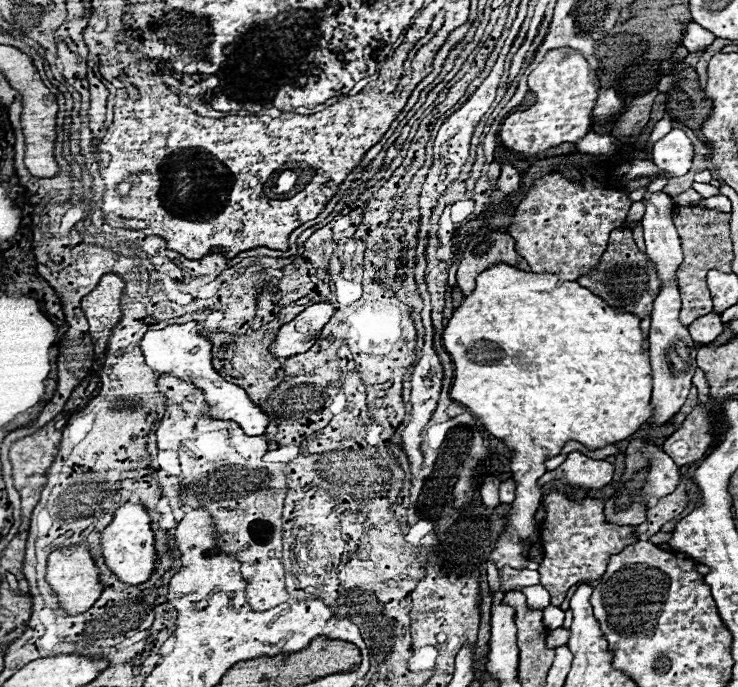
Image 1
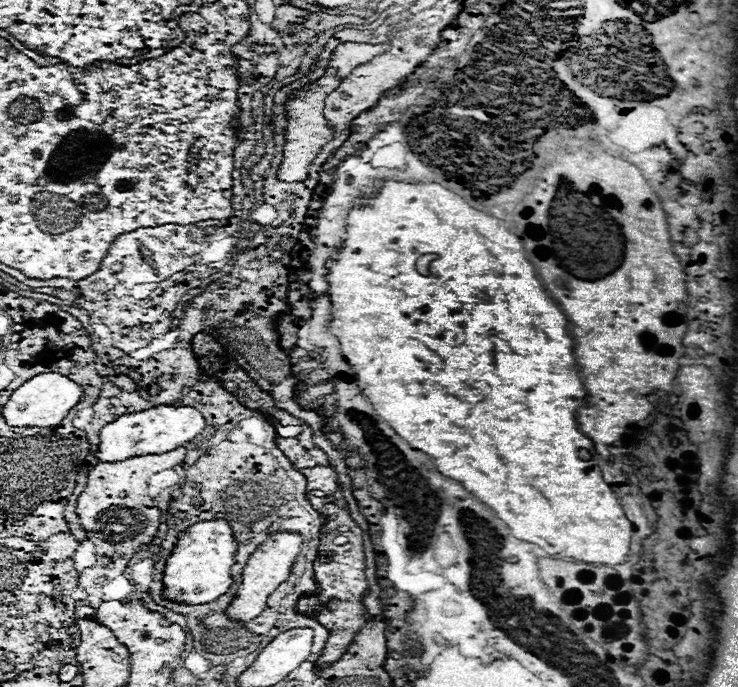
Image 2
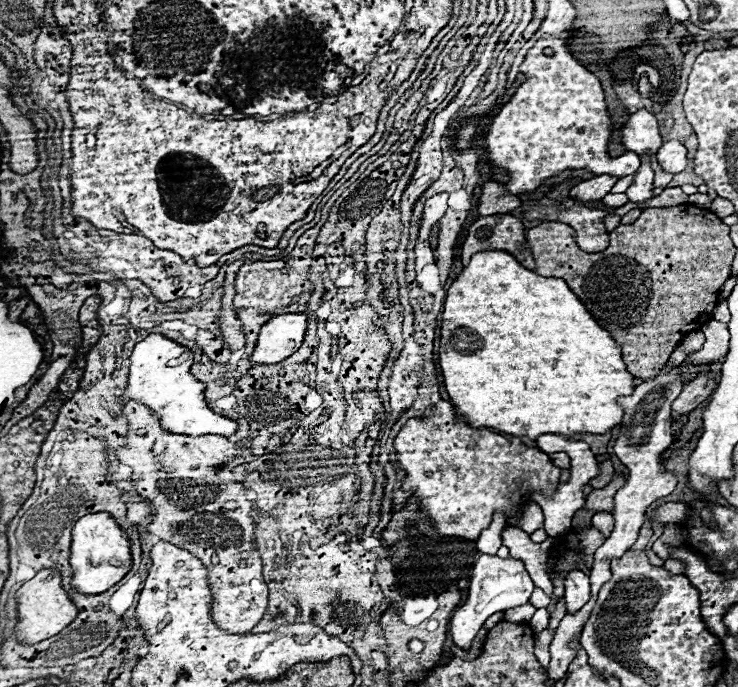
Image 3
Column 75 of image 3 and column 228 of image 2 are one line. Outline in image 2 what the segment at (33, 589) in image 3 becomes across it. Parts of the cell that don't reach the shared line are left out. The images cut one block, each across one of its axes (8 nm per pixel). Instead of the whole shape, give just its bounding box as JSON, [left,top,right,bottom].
[224,532,302,622]

